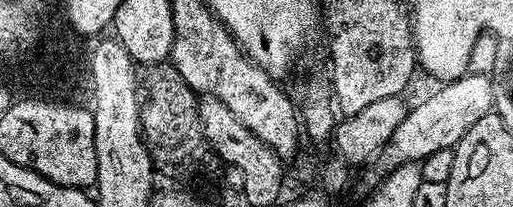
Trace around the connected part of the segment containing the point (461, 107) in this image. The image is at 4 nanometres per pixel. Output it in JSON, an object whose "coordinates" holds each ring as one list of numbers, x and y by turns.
{"coordinates":[[468,72,455,82,449,82,438,87,424,102,404,113,397,132,387,141,383,149,381,162,387,168,422,163,424,158,433,156,433,152,450,150,481,120,481,116,492,113,495,105,494,86,490,77,483,72]]}

